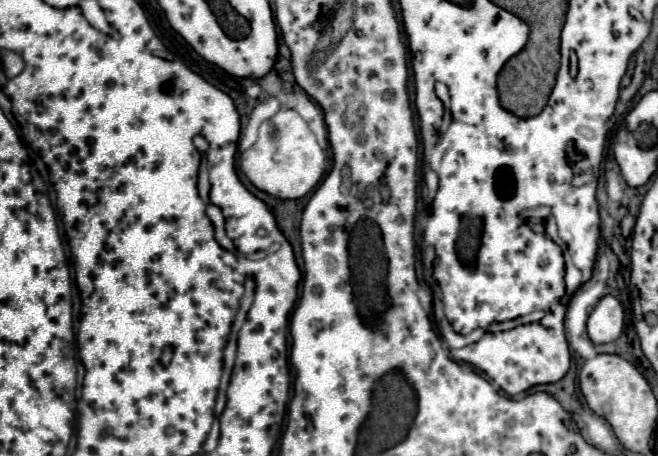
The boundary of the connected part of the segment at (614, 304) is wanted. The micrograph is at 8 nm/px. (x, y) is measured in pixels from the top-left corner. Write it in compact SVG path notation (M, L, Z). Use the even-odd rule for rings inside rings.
M604 296L588 318L588 338L594 344L606 344L620 336L624 328L624 310L614 296Z

